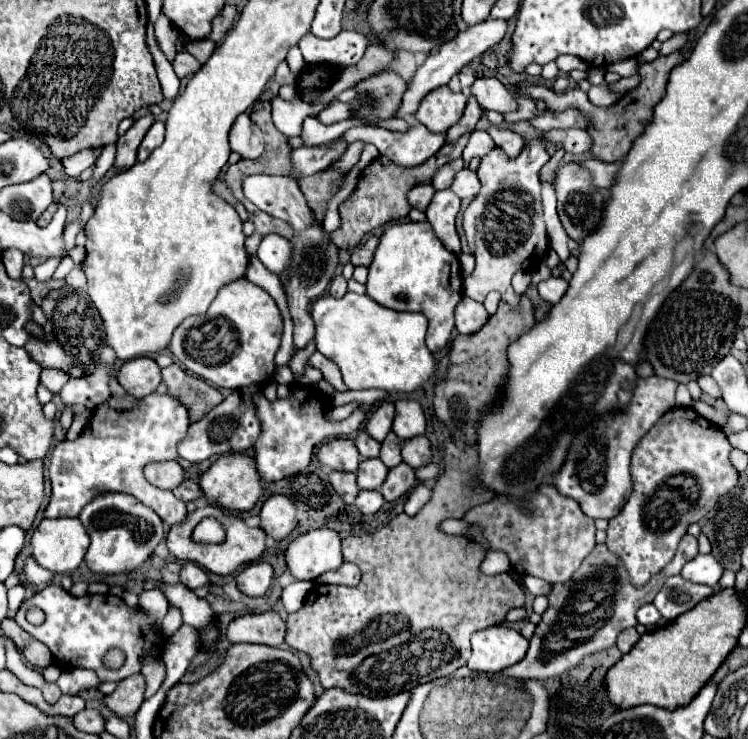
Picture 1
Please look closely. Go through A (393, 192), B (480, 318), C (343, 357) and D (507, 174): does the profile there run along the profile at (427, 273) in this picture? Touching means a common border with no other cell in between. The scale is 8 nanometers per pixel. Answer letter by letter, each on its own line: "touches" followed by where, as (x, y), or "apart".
A: touches (396, 221)
B: touches (454, 311)
C: touches (405, 311)
D: touches (462, 286)

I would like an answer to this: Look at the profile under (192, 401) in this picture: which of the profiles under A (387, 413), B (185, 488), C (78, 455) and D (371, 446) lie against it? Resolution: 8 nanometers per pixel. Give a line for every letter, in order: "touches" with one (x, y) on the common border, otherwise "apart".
A: apart
B: apart
C: touches (181, 403)
D: apart

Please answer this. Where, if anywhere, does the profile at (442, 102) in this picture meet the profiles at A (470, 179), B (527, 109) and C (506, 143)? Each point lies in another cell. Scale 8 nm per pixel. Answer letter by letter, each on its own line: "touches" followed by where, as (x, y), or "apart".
A: apart
B: apart
C: apart

